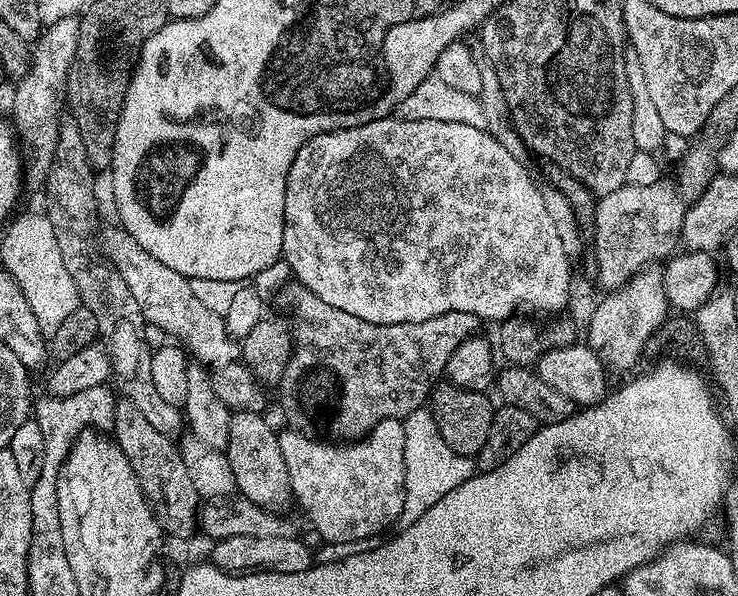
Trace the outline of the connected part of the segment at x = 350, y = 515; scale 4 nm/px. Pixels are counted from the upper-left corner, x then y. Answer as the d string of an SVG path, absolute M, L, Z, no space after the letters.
M383 420L355 442L325 442L315 435L284 430L279 433L282 459L290 470L290 486L295 503L308 515L312 528L332 544L356 544L384 532L399 521L404 509L406 434L399 420Z

